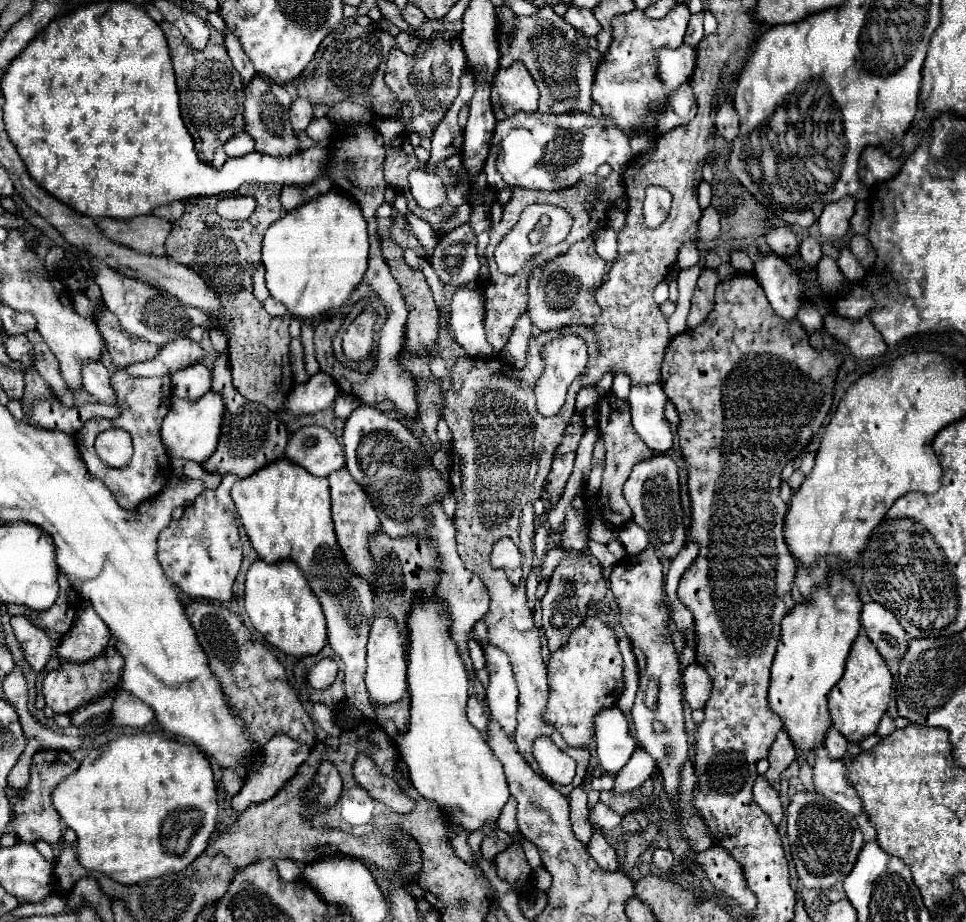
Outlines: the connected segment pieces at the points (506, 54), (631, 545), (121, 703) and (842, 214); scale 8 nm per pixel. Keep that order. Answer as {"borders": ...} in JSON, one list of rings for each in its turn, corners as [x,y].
{"borders":[[[[508,6],[498,8],[500,18],[500,68],[508,68],[512,62],[520,60],[530,70],[532,78],[540,88],[540,108],[542,114],[566,114],[566,112],[586,112],[592,110],[590,88],[594,82],[596,68],[588,58],[586,36],[570,26],[562,16],[556,16],[550,6],[540,8],[534,16],[518,16]]],[[[626,522],[626,526],[620,528],[618,540],[624,544],[628,556],[640,554],[640,552],[646,550],[646,546],[648,546],[648,534],[646,534],[646,530],[642,530],[642,528],[640,528],[638,524],[634,524],[634,522]]],[[[120,690],[114,698],[110,720],[106,722],[106,726],[134,726],[134,728],[140,728],[140,726],[146,726],[152,718],[154,718],[154,710],[148,704],[144,704],[142,700],[138,700],[130,692]]],[[[844,196],[838,202],[832,202],[828,206],[824,206],[822,216],[818,220],[820,224],[820,232],[826,238],[840,238],[848,232],[848,220],[854,212],[854,198]]]]}

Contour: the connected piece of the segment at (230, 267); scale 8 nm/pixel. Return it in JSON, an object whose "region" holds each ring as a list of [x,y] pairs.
{"region":[[[266,186],[266,190],[250,188],[248,192],[256,198],[256,210],[244,222],[228,222],[216,216],[212,208],[216,208],[220,196],[186,200],[186,214],[172,222],[172,232],[166,240],[166,254],[174,260],[180,260],[182,264],[188,264],[200,274],[210,272],[210,276],[202,278],[206,278],[206,282],[210,282],[210,286],[214,286],[222,298],[222,314],[212,316],[222,320],[220,330],[224,330],[228,336],[228,358],[234,388],[244,398],[264,404],[268,410],[276,412],[292,388],[292,370],[288,360],[290,320],[274,318],[262,308],[262,302],[258,302],[252,294],[252,274],[260,264],[260,246],[264,232],[272,222],[282,218],[286,210],[280,204],[280,194],[270,186]]]}

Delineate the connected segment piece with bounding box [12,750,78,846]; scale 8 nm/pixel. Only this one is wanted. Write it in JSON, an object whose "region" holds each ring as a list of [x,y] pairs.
{"region":[[[40,750],[38,754],[34,754],[32,768],[30,768],[30,782],[28,782],[26,794],[14,804],[12,826],[14,826],[14,832],[16,832],[18,840],[30,842],[30,844],[36,844],[38,840],[44,840],[44,842],[54,846],[62,838],[64,826],[62,826],[58,814],[54,812],[52,792],[62,780],[66,780],[76,770],[78,770],[78,762],[68,752],[62,752],[62,750]]]}

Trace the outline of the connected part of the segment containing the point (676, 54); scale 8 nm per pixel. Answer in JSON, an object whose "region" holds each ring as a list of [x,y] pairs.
{"region":[[[682,44],[676,50],[662,48],[658,50],[658,76],[666,82],[666,88],[674,92],[680,84],[688,82],[696,64],[696,50],[688,44]]]}

